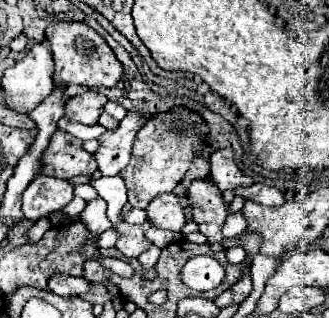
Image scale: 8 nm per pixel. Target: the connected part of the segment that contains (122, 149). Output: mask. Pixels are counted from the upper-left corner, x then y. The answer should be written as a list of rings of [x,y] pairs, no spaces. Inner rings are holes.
[[[129,113],[115,131],[107,131],[99,137],[99,149],[95,151],[95,159],[101,175],[119,175],[131,157],[131,143],[135,133],[145,125],[145,117],[137,117],[137,113]]]

